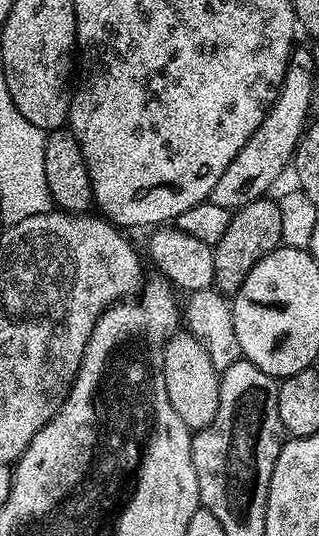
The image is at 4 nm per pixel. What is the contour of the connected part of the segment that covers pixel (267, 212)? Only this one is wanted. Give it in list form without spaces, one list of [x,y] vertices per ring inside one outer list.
[[[264,196],[258,201],[233,210],[227,231],[220,236],[217,245],[213,246],[213,288],[217,289],[219,293],[227,295],[238,293],[244,279],[248,279],[248,271],[252,271],[252,267],[256,263],[260,263],[260,259],[264,259],[264,255],[268,255],[282,244],[280,207],[277,200]]]

